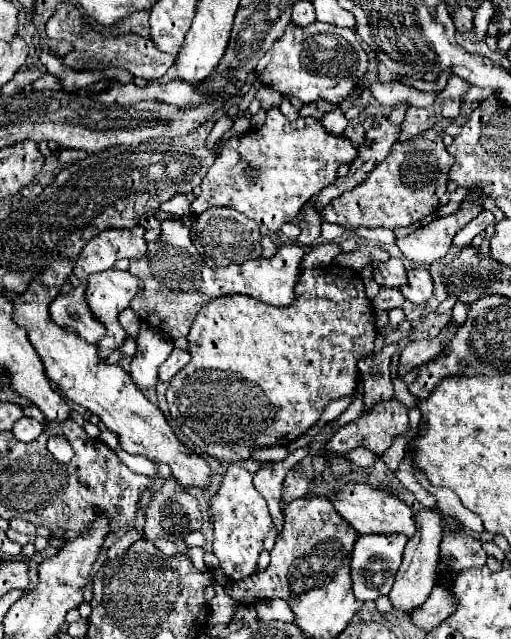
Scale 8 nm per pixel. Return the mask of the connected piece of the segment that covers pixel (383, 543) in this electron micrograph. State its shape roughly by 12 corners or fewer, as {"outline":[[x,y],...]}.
{"outline":[[360,535],[352,553],[354,595],[388,595],[408,537]]}

